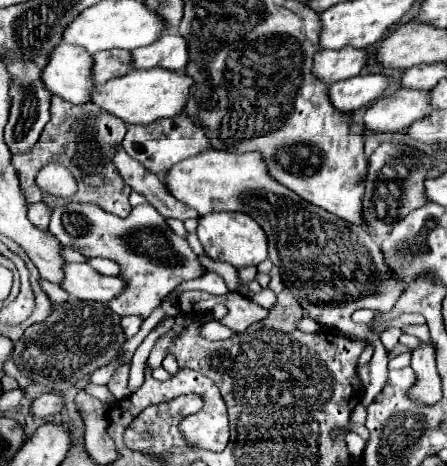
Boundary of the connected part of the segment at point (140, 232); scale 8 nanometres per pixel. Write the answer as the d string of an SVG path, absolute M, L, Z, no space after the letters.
M68 202L54 208L48 230L68 248L82 252L88 258L110 258L122 266L120 276L128 282L124 296L112 300L110 310L118 316L136 314L140 318L148 318L160 302L170 294L180 282L198 278L204 274L202 264L198 262L196 254L190 250L188 242L176 236L164 216L156 212L150 204L134 206L128 218L118 218L114 214L104 212L96 204L82 204L82 202Z

